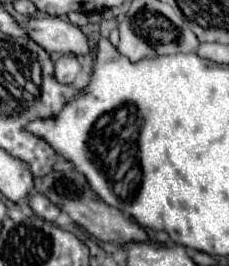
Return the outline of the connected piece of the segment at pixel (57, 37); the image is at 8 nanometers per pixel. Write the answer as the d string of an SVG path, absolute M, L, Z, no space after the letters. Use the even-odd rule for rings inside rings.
M31 17L25 25L25 31L49 53L89 53L89 39L83 35L83 31L77 25L59 17Z

